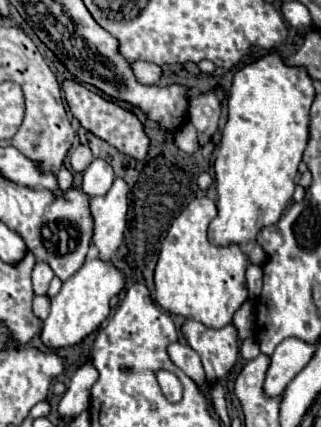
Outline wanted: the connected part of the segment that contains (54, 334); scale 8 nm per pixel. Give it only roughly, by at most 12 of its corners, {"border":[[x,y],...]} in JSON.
{"border":[[85,261],[43,321],[53,349],[81,343],[125,287],[113,261]]}

